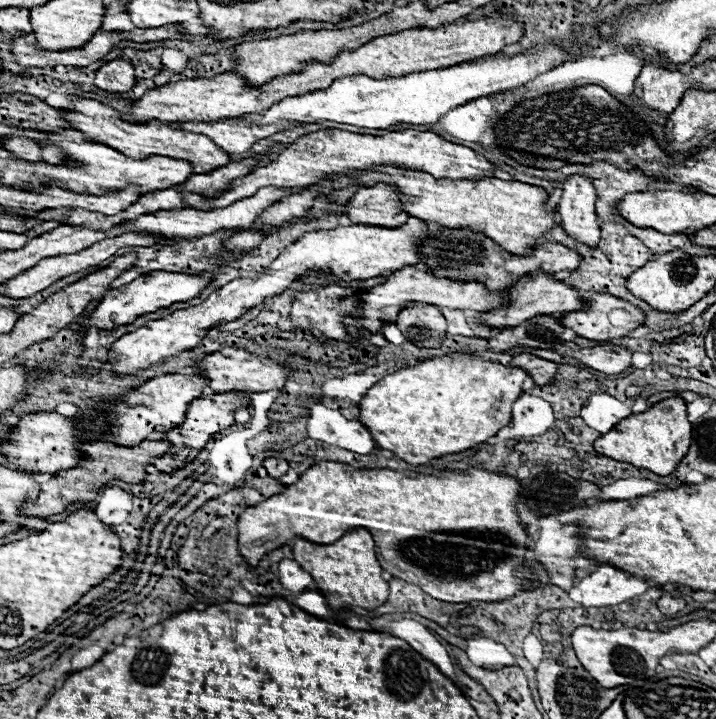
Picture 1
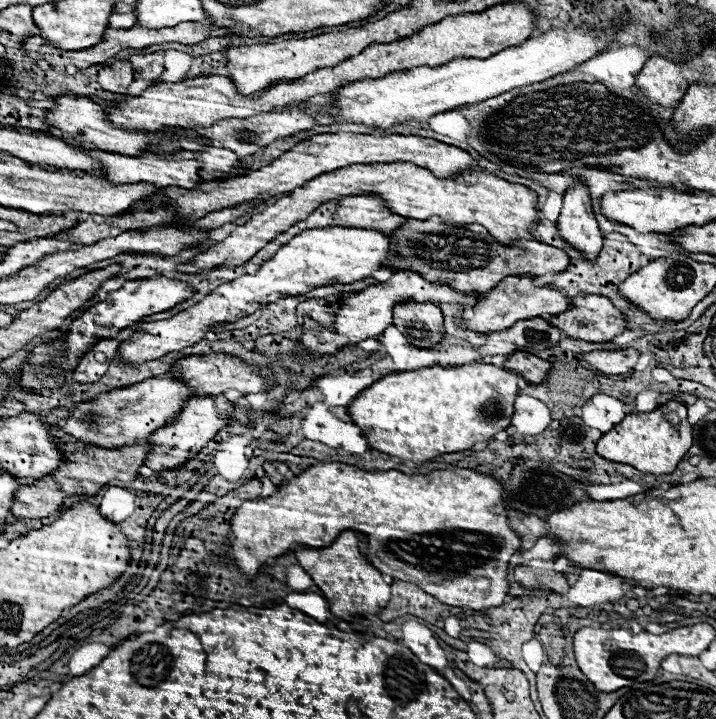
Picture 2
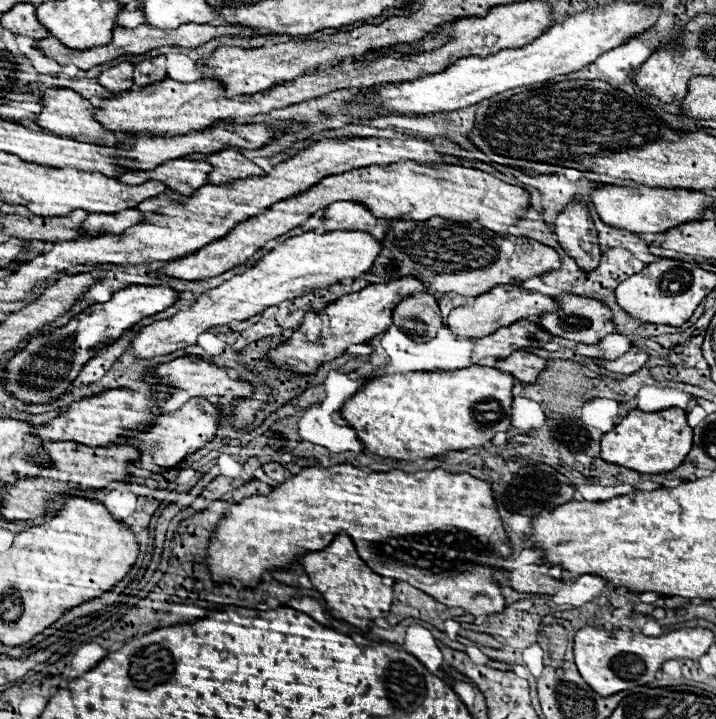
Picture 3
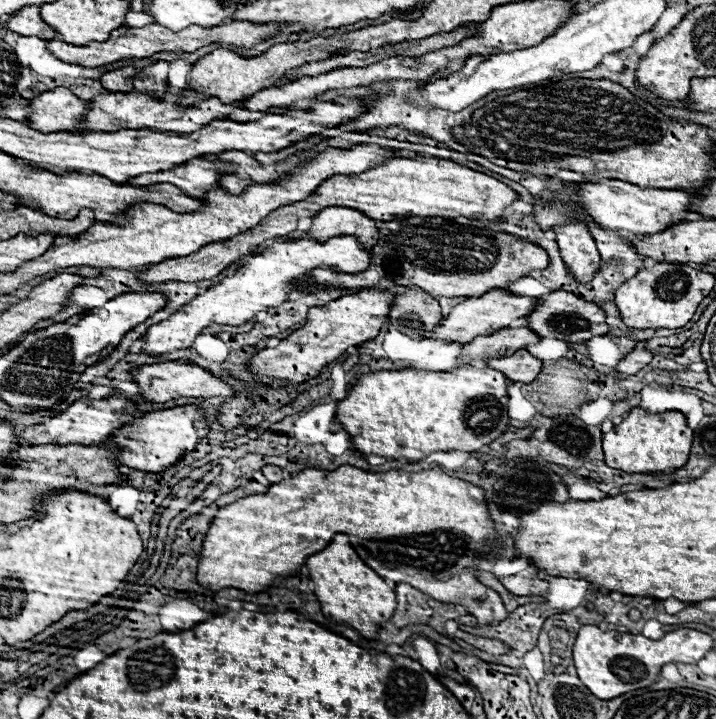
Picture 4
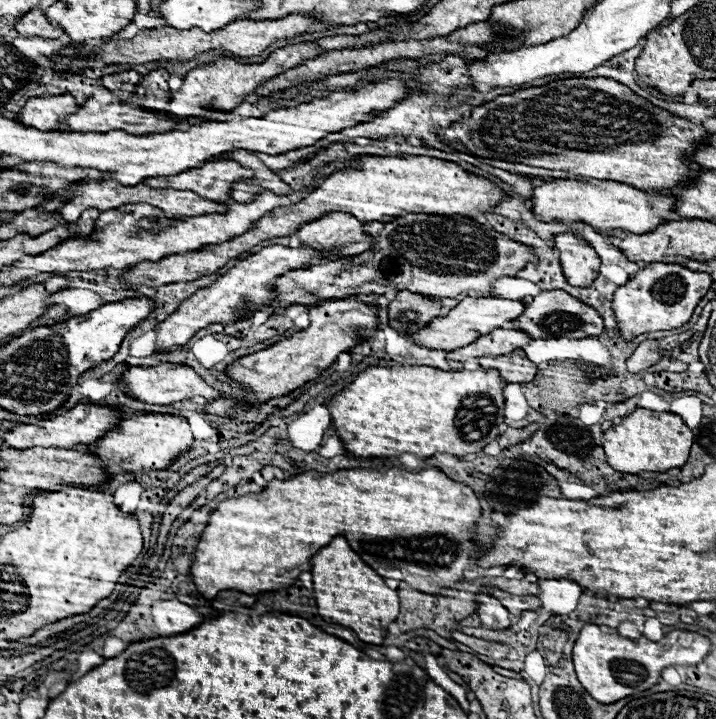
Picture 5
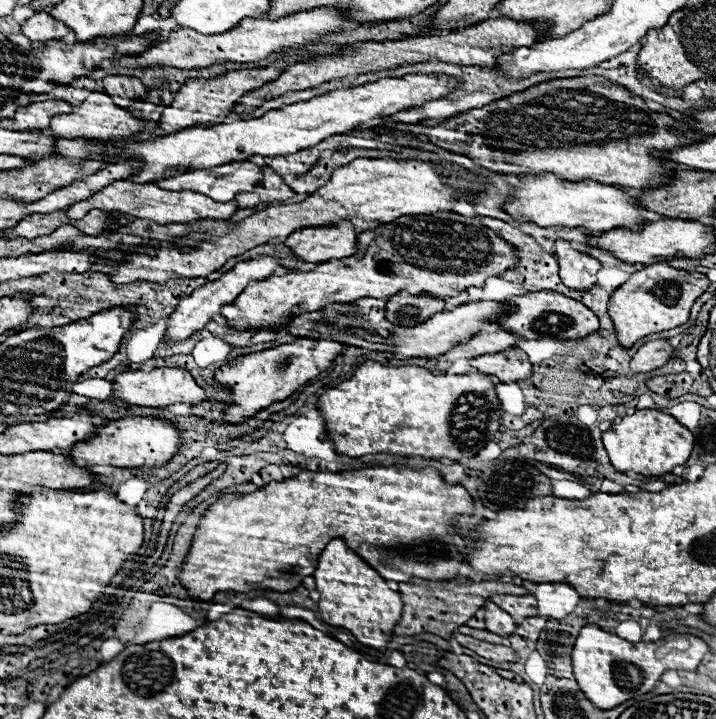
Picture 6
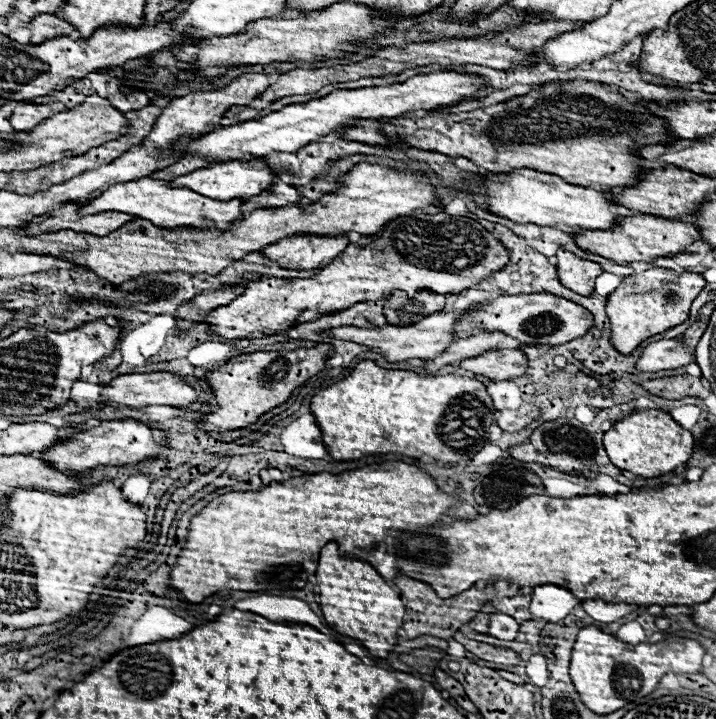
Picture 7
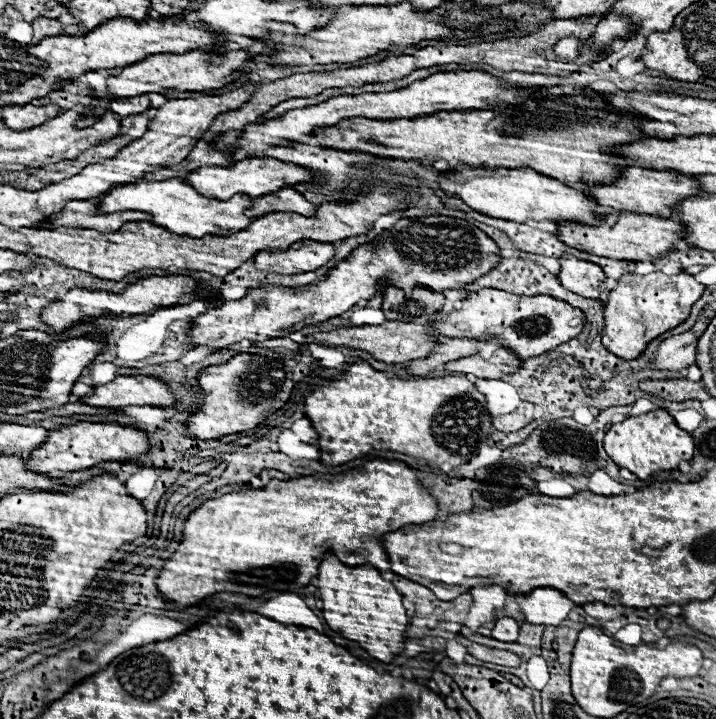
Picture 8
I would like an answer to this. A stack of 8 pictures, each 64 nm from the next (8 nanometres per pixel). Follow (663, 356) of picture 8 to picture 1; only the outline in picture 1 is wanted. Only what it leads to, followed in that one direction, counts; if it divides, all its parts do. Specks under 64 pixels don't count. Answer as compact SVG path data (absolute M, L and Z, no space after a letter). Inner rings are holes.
M612 344L574 350L574 358L604 374L620 374L628 366L632 366L632 352L620 346L612 346Z

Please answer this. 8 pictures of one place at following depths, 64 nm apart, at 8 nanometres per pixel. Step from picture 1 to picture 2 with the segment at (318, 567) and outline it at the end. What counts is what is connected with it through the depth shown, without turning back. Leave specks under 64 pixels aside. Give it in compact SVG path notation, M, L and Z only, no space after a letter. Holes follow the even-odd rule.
M342 532L332 546L326 548L298 548L294 554L298 564L310 574L314 584L322 590L322 596L328 600L330 612L340 618L354 618L366 614L378 614L390 600L390 584L382 580L382 574L368 564L360 554L358 544L366 540L354 532Z

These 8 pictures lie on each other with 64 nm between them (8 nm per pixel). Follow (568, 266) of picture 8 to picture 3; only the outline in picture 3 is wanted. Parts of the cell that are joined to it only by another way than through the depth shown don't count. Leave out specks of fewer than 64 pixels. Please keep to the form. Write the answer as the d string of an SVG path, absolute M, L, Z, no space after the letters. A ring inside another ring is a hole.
M584 202L570 204L554 222L562 250L574 258L580 270L594 270L600 264L600 246L594 222Z

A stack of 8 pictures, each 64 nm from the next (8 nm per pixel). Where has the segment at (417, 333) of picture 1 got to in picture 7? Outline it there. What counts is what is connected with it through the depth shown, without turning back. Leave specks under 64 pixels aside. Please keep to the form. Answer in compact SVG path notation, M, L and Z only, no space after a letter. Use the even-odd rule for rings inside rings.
M392 292L384 302L384 316L388 318L388 324L414 324L416 320L422 320L424 316L430 316L434 312L440 312L444 308L444 296L434 292L418 292L414 298L408 298L406 292Z

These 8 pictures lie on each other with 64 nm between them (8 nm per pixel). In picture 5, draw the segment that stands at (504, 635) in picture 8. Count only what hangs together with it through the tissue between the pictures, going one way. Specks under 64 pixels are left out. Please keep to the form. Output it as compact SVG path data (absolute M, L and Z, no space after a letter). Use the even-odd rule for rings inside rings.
M476 594L478 600L478 616L482 620L484 628L492 628L492 630L506 630L510 628L510 612L490 594Z

